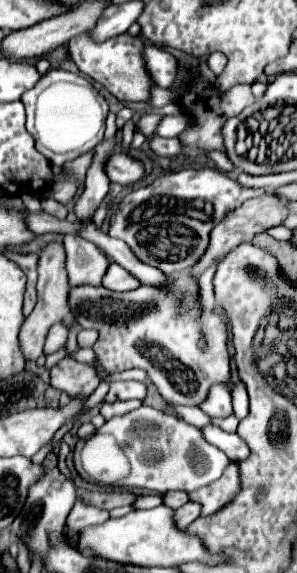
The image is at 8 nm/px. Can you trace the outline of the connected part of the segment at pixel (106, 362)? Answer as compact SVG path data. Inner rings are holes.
M183 272L169 280L173 280L169 292L149 286L131 292L111 292L95 286L71 288L69 306L79 326L95 328L99 332L99 340L93 346L97 366L61 360L51 368L51 386L69 396L87 398L103 382L97 368L103 368L107 374L141 368L171 406L201 406L213 384L231 384L231 354L227 346L229 328L225 314L221 310L205 312L199 306L197 276ZM181 296L185 296L189 312L185 312L185 316L175 316L177 300L181 300ZM201 340L205 340L205 346L199 346Z

